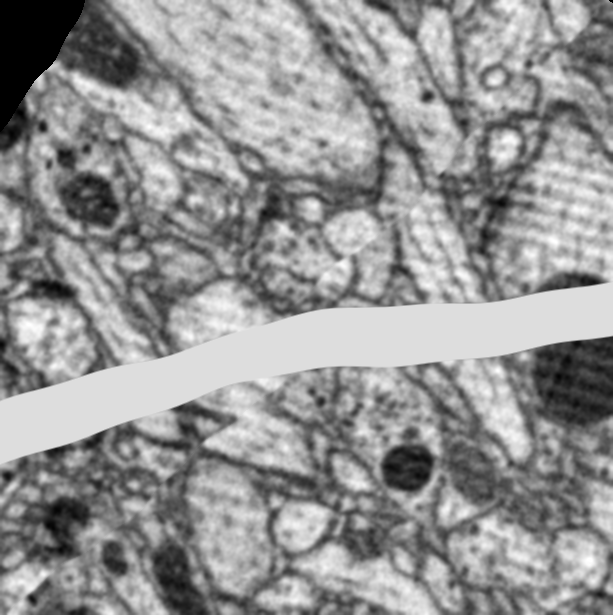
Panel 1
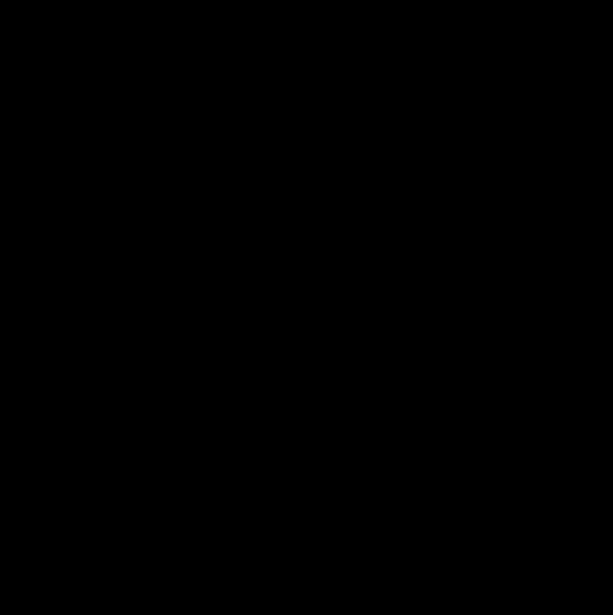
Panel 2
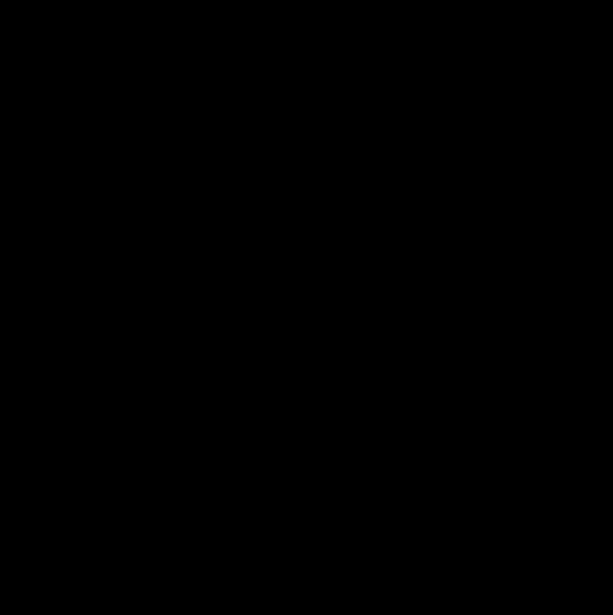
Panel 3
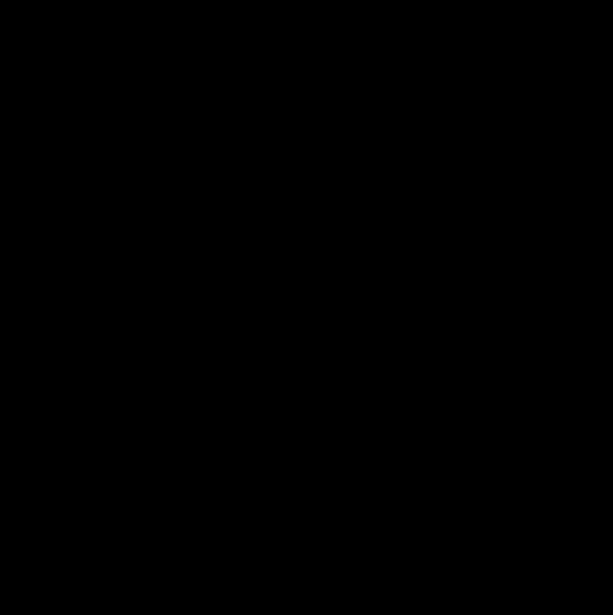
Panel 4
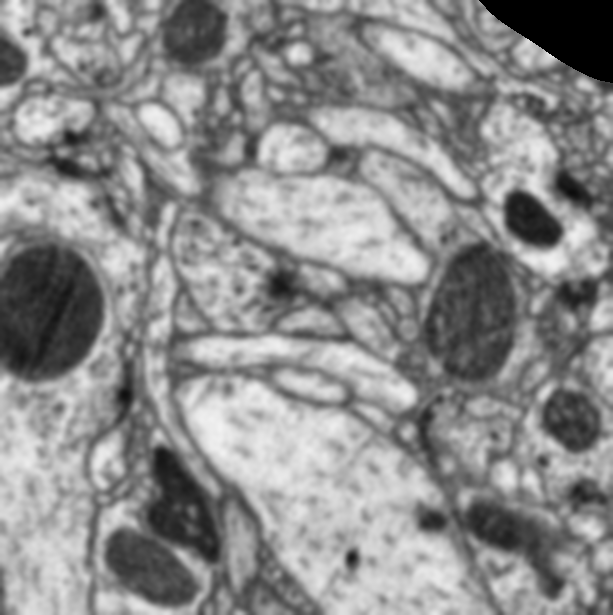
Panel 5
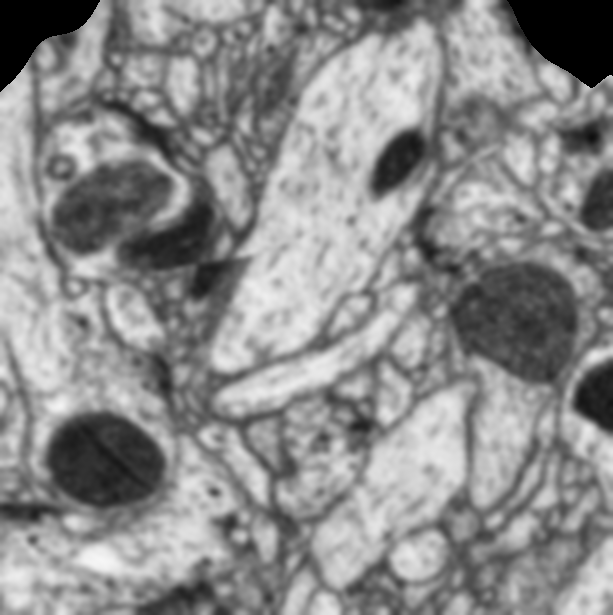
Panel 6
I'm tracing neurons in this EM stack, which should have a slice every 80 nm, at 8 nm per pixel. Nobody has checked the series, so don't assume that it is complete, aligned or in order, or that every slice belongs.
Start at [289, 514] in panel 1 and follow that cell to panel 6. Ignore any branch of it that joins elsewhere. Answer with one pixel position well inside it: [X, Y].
[417, 559]

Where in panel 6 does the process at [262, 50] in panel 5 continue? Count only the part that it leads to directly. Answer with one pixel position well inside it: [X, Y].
[458, 609]

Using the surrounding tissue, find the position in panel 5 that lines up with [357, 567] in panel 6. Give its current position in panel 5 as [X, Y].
[221, 161]

